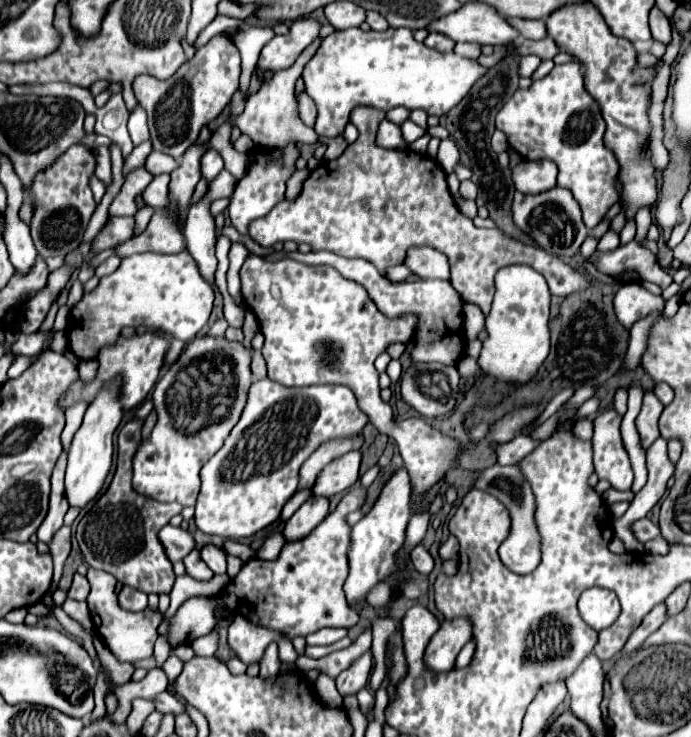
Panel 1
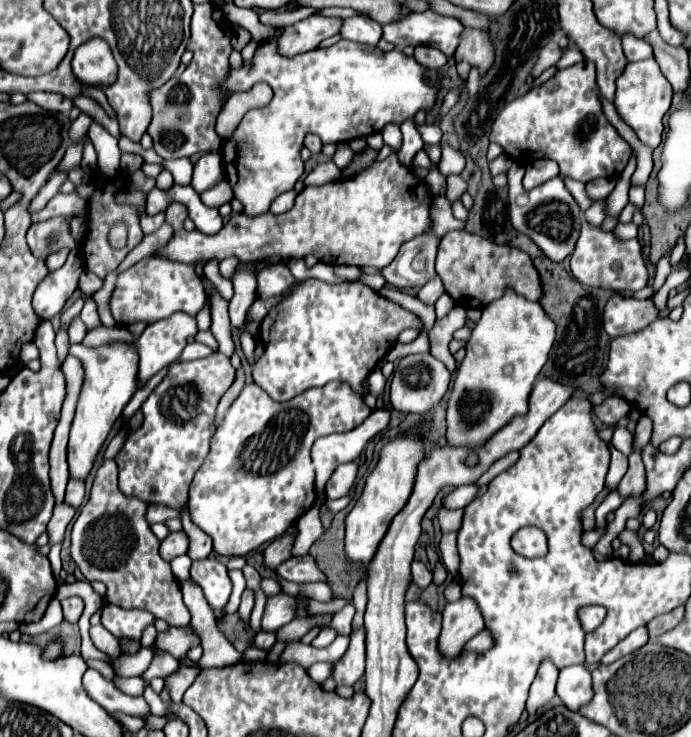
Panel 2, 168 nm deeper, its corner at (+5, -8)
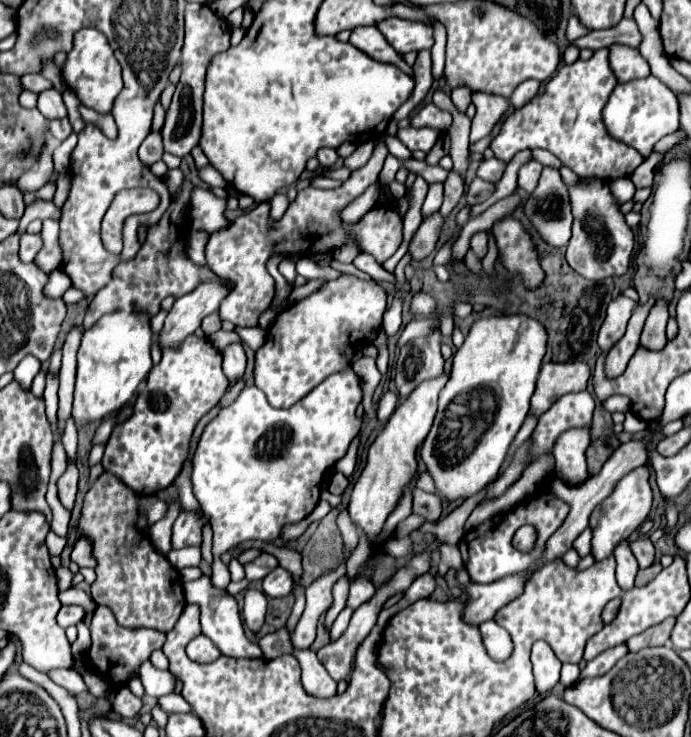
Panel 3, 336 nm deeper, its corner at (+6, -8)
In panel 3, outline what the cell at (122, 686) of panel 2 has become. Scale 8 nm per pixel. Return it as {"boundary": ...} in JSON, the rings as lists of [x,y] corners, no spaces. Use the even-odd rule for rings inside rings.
{"boundary":[[[145,660],[139,666],[139,674],[141,674],[141,680],[143,680],[145,694],[157,698],[157,696],[173,692],[173,676],[169,672],[157,670],[149,660]]]}

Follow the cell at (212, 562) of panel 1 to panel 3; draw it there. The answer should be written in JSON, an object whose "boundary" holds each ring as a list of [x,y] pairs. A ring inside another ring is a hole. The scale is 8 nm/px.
{"boundary":[[[205,574],[193,582],[185,582],[183,590],[185,590],[185,600],[189,604],[199,604],[201,608],[201,632],[207,638],[211,638],[225,656],[235,656],[235,658],[261,658],[263,656],[261,648],[255,642],[247,640],[243,632],[243,622],[237,610],[237,602],[229,592],[217,590],[211,584],[211,578]]]}

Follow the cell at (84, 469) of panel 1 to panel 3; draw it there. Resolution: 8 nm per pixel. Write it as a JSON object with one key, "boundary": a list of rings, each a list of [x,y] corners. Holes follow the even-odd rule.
{"boundary":[[[135,312],[107,314],[83,334],[81,348],[77,352],[77,384],[75,384],[75,400],[73,400],[73,420],[77,428],[103,420],[107,414],[119,410],[123,404],[131,400],[137,386],[145,380],[145,376],[153,366],[149,354],[151,344],[153,344],[153,332],[149,328],[149,318],[141,314],[137,316]]]}

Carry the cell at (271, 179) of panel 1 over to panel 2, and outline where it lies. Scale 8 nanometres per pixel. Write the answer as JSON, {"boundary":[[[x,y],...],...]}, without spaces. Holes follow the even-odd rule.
{"boundary":[[[276,28],[276,34],[264,42],[260,42],[258,50],[252,56],[252,62],[242,62],[240,68],[230,68],[228,76],[222,80],[220,88],[232,96],[234,92],[246,92],[256,82],[266,82],[274,90],[274,98],[264,108],[254,108],[244,114],[240,124],[234,128],[234,132],[224,138],[220,154],[222,164],[226,172],[226,180],[230,182],[234,196],[244,204],[244,214],[262,214],[268,212],[272,200],[292,190],[296,180],[302,176],[302,160],[300,150],[304,146],[304,138],[308,134],[320,136],[322,142],[334,142],[344,144],[356,138],[366,138],[372,132],[380,132],[386,124],[402,124],[408,118],[414,118],[418,110],[428,110],[438,94],[438,78],[434,70],[434,86],[428,86],[424,82],[428,72],[424,66],[420,66],[412,56],[406,56],[402,50],[382,52],[378,48],[368,48],[366,44],[340,40],[338,44],[330,48],[316,48],[312,52],[296,54],[296,56],[280,56],[276,40],[282,36],[284,28]]]}

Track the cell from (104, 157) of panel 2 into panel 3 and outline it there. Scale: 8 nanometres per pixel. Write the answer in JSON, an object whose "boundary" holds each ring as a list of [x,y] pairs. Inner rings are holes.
{"boundary":[[[85,28],[75,34],[73,50],[67,54],[63,78],[65,78],[67,86],[79,96],[81,104],[99,112],[99,114],[111,112],[113,100],[123,88],[121,66],[119,66],[115,54],[111,52],[111,46],[107,46],[107,38],[95,28]]]}

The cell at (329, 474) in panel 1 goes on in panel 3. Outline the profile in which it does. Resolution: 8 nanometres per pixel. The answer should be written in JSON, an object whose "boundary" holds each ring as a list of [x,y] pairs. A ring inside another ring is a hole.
{"boundary":[[[335,472],[335,474],[331,476],[331,482],[329,482],[329,492],[339,496],[339,494],[343,494],[343,490],[347,488],[347,484],[349,484],[347,478],[345,478],[341,472]]]}

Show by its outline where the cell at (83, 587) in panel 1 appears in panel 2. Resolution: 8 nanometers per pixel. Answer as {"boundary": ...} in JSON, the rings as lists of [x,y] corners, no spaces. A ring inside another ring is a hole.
{"boundary":[[[66,598],[66,600],[62,600],[62,610],[64,610],[64,620],[66,622],[78,622],[78,618],[80,618],[80,614],[82,614],[82,610],[84,610],[84,602],[80,600],[80,598]]]}

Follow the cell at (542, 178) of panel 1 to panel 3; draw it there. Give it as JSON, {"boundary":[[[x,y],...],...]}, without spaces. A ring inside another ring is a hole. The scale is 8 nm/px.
{"boundary":[[[531,160],[529,164],[525,164],[521,170],[519,170],[519,188],[523,188],[525,192],[533,192],[537,182],[539,182],[539,176],[543,172],[543,164],[539,164],[537,160]]]}

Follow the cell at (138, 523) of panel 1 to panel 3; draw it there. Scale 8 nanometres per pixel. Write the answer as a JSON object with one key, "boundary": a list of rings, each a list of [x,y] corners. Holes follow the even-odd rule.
{"boundary":[[[103,472],[85,494],[77,524],[79,536],[91,542],[97,562],[97,580],[91,584],[91,596],[97,604],[111,608],[121,626],[147,626],[169,632],[185,608],[181,576],[171,562],[155,550],[151,540],[137,530],[135,522],[137,494],[117,476],[111,476],[111,472]]]}

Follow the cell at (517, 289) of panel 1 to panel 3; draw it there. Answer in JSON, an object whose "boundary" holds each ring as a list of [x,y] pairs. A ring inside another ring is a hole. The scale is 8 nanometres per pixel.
{"boundary":[[[487,316],[479,318],[471,326],[463,346],[453,356],[449,382],[439,396],[439,412],[435,416],[429,436],[419,450],[419,458],[427,464],[427,470],[435,480],[439,498],[465,500],[477,494],[485,484],[495,480],[509,450],[509,444],[513,442],[529,412],[529,400],[535,392],[535,380],[545,352],[547,330],[543,330],[543,324],[539,324],[539,320],[531,320],[531,316]]]}

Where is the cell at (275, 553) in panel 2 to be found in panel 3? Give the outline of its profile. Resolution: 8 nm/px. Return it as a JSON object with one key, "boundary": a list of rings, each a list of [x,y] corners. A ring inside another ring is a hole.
{"boundary":[[[261,552],[251,564],[245,566],[245,576],[249,580],[259,580],[259,578],[265,578],[277,566],[279,566],[279,562],[277,562],[275,556],[271,556],[267,552]]]}

